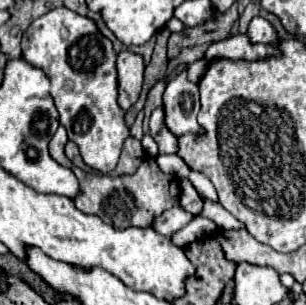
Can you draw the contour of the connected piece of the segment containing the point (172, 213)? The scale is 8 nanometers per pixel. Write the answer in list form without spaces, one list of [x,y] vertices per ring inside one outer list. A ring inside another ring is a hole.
[[[166,210],[160,218],[156,218],[152,228],[164,236],[172,236],[182,228],[182,210]]]

